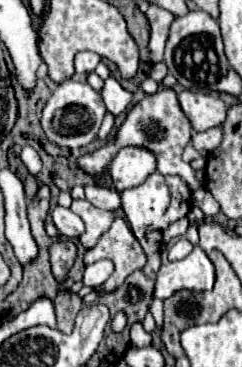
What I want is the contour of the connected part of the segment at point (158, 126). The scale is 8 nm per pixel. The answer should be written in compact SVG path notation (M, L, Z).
M162 88L156 94L144 96L128 112L124 124L120 126L120 130L116 134L114 144L106 144L106 146L102 146L96 152L78 158L78 164L80 164L80 168L84 168L90 174L98 174L98 172L102 172L112 162L114 154L120 148L124 148L124 146L146 146L148 150L152 150L156 154L156 158L158 158L158 172L160 174L170 174L170 176L178 174L188 184L188 188L192 192L196 192L200 188L196 172L190 168L190 164L182 162L182 150L190 142L190 136L192 136L192 126L188 124L188 118L184 116L184 112L182 112L182 108L178 104L176 92L172 88Z

